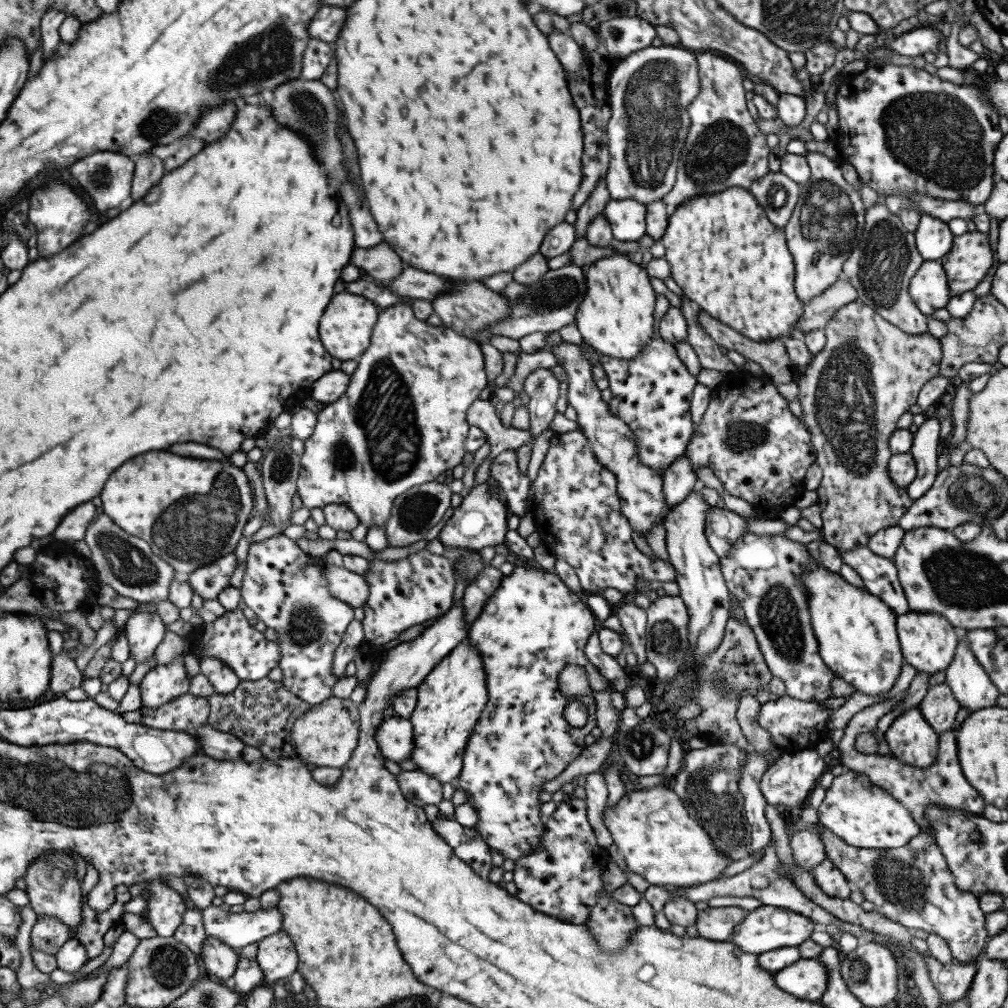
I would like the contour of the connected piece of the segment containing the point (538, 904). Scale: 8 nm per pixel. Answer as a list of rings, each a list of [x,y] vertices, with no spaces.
[[[567,795],[557,804],[550,820],[544,825],[539,845],[528,856],[515,861],[515,897],[529,904],[536,912],[572,921],[574,924],[585,924],[590,909],[597,903],[596,894],[603,888],[607,853],[598,844],[593,826],[588,821],[585,800]]]

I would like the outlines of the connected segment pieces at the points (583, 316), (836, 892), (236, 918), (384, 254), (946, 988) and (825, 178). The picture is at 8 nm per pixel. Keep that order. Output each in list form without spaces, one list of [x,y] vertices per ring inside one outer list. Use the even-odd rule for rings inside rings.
[[[614,254],[592,262],[584,268],[586,272],[586,296],[579,304],[575,325],[578,327],[582,339],[588,343],[599,355],[630,360],[648,345],[648,341],[656,338],[654,333],[654,303],[657,293],[651,286],[650,277],[644,266],[636,264],[625,254]]]
[[[828,858],[818,863],[812,872],[815,883],[826,896],[832,898],[848,899],[852,884],[842,874],[842,871]]]
[[[213,904],[203,909],[203,925],[207,936],[220,939],[236,952],[280,931],[282,919],[283,914],[277,906],[241,913],[232,913]]]
[[[385,242],[368,249],[354,248],[350,262],[350,265],[364,270],[380,286],[390,285],[406,268],[400,256]]]
[[[921,954],[921,957],[925,960],[929,977],[944,1002],[955,1002],[967,994],[977,972],[975,962],[952,962],[944,965],[932,956]]]
[[[807,151],[805,157],[811,168],[811,175],[808,182],[801,184],[801,196],[796,208],[794,208],[788,224],[782,228],[786,246],[795,264],[794,290],[804,304],[811,298],[825,292],[842,276],[844,261],[848,259],[852,250],[859,243],[867,211],[860,198],[860,192],[842,177],[842,171],[840,171],[840,165],[837,162],[826,157],[822,152]]]

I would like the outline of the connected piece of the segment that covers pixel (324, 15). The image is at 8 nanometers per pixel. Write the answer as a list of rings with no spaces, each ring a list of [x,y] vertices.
[[[324,5],[314,15],[308,27],[309,35],[332,45],[338,38],[346,19],[347,10],[344,7]]]

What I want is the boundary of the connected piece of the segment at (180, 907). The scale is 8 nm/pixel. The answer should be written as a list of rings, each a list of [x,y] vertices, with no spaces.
[[[160,879],[151,880],[147,885],[150,890],[150,897],[147,900],[147,922],[156,930],[156,934],[161,937],[171,937],[183,921],[184,911],[187,909],[181,894],[172,890],[165,881]]]

